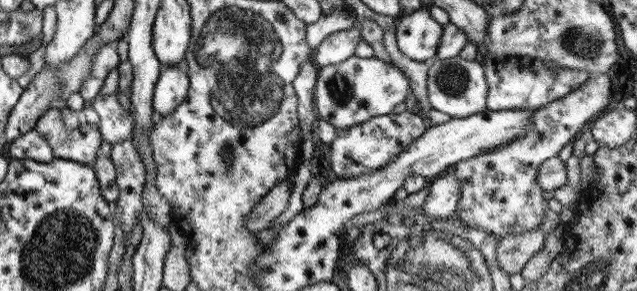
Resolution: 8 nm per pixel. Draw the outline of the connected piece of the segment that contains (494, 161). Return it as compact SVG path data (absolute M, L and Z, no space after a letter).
M608 74L589 75L584 83L581 83L569 94L532 111L528 121L528 134L524 134L522 138L518 138L504 146L496 147L496 150L492 150L488 154L474 156L456 163L453 175L459 181L460 198L458 198L454 216L462 220L466 225L480 228L498 237L519 234L540 226L544 211L547 208L547 203L542 198L543 190L536 183L535 178L540 163L544 163L550 157L557 157L562 147L573 142L580 134L582 127L595 119L596 115L608 105L609 97L610 78Z

